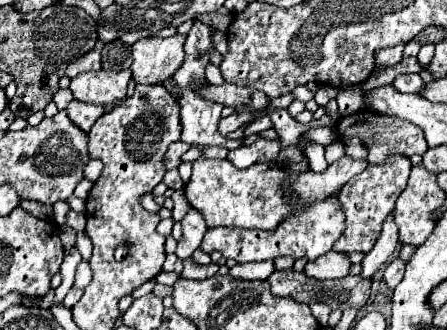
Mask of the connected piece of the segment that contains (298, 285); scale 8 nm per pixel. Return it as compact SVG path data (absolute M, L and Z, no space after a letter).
M293 269L287 271L275 271L271 273L271 277L267 279L269 287L271 287L271 295L275 293L275 297L293 297L293 301L297 303L305 303L305 305L313 305L313 303L327 303L331 309L361 309L367 299L369 299L369 289L371 289L371 281L359 277L359 275L347 275L343 279L329 279L329 281L319 281L319 279L311 279L305 273L297 273Z

